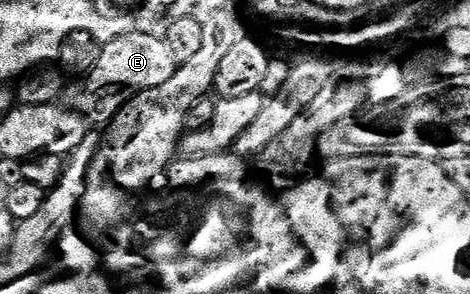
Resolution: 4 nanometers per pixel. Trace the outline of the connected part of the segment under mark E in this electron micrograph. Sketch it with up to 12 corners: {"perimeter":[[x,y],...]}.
{"perimeter":[[128,30],[99,48],[65,104],[107,126],[177,64],[162,35]]}

